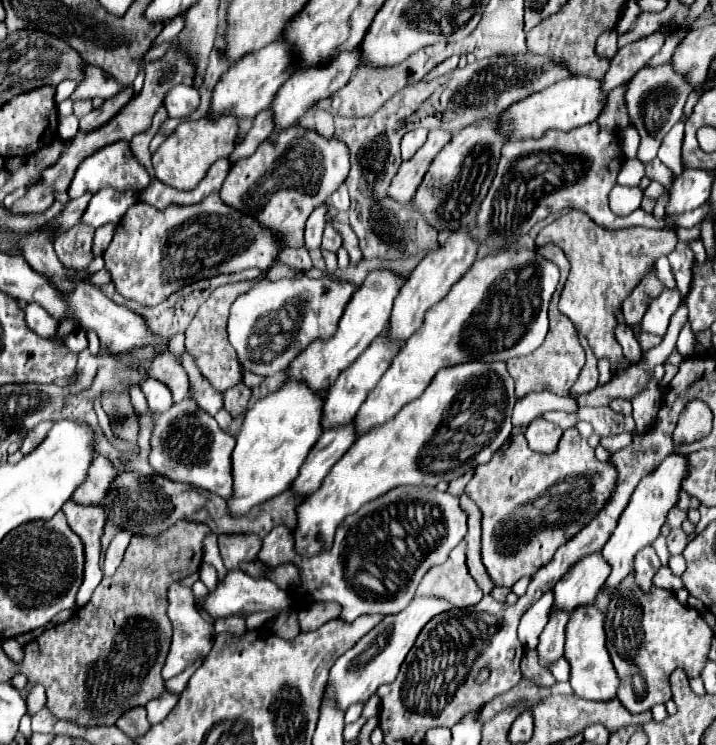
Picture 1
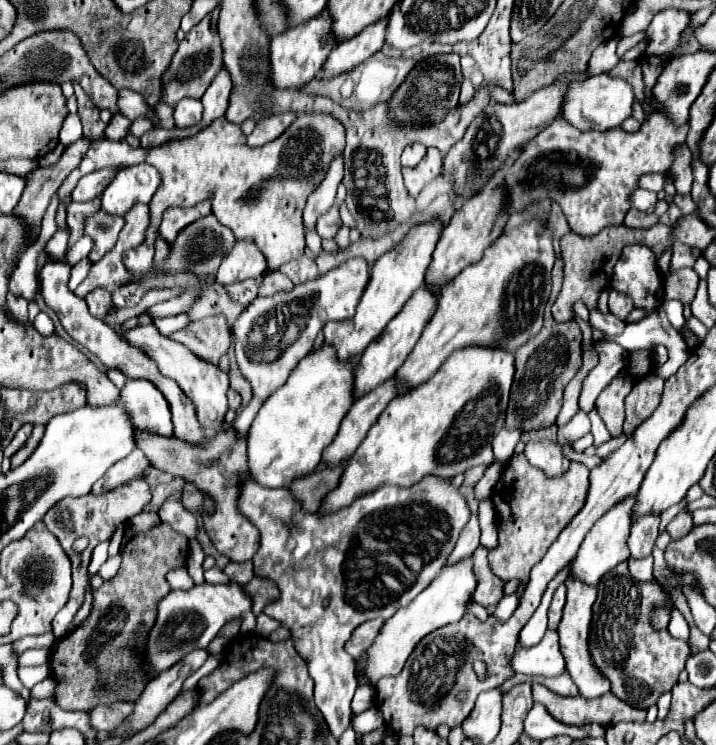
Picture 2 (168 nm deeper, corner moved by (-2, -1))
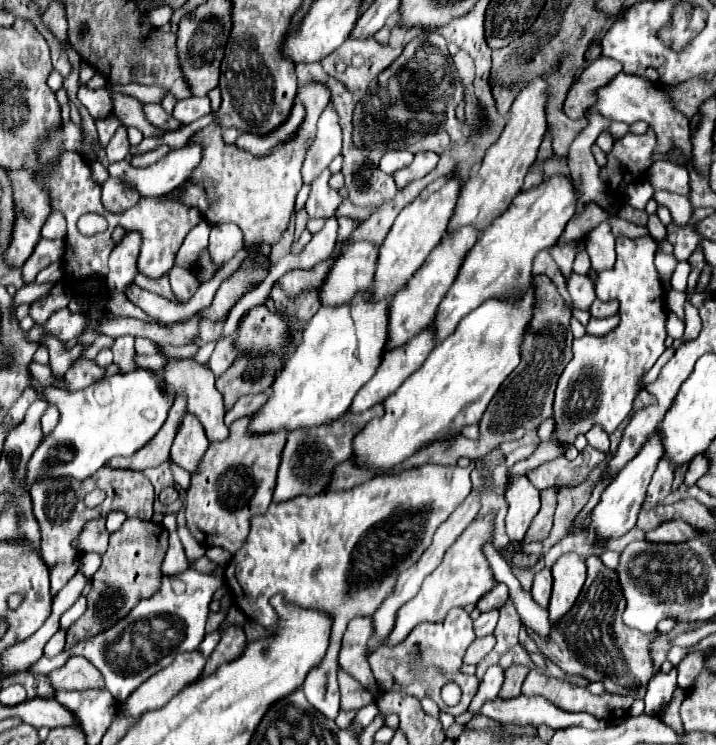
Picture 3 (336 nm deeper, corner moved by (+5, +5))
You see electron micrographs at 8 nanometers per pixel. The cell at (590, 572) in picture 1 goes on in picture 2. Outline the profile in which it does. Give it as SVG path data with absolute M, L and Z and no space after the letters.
M627 496L621 502L617 502L613 508L609 508L589 530L589 534L585 536L577 556L575 556L575 564L571 568L571 574L581 578L583 582L591 582L591 586L597 586L597 582L601 580L603 574L607 574L609 570L613 570L613 566L617 566L619 562L629 558L629 548L627 548L627 538L629 538L629 530L633 524L633 508L635 508L637 498L635 496Z

